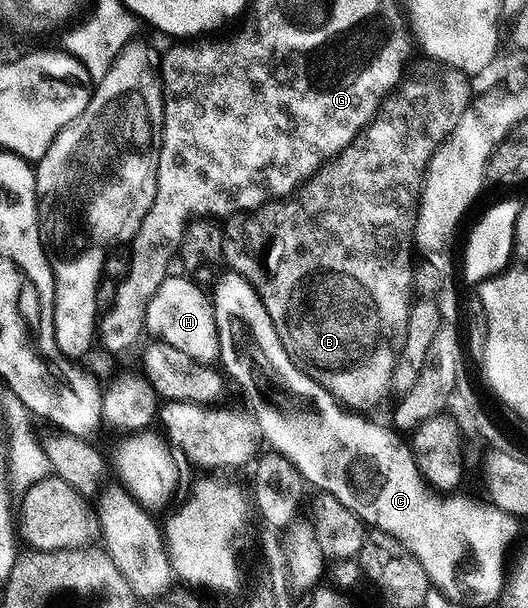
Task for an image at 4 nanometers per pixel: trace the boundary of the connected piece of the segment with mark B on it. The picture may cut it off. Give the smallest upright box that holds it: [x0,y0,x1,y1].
[223,66,471,405]

